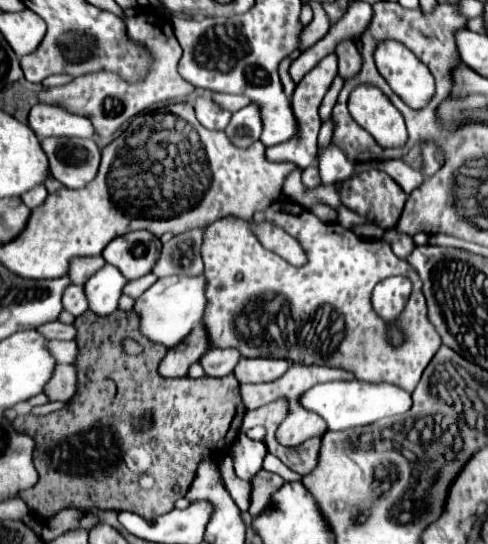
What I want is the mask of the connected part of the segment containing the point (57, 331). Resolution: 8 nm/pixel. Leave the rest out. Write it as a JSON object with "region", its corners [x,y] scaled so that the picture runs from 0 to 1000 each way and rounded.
{"region":[[[121,588],[88,596],[76,603],[76,610],[92,621],[117,621],[117,625],[150,625],[154,621],[154,607],[145,596],[125,596]]]}

